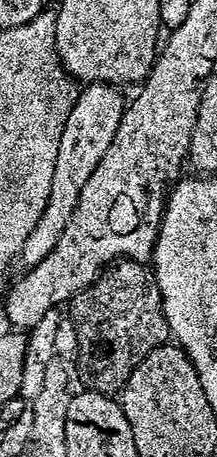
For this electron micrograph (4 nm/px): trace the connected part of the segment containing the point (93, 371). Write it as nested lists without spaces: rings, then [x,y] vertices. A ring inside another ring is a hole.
[[[111,261],[98,278],[68,302],[68,317],[76,331],[78,381],[92,393],[117,394],[128,375],[157,345],[167,344],[170,328],[162,315],[157,288],[141,261]]]

